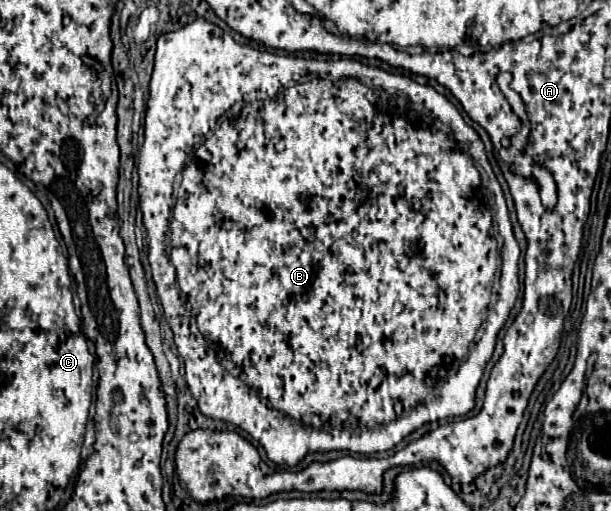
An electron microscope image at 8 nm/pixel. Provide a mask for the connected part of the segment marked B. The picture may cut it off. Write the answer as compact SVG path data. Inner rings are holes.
M197 18L197 20L195 20L195 22L191 22L191 24L187 24L187 26L183 26L183 28L179 28L179 30L175 30L175 32L167 32L167 34L161 34L161 38L159 38L159 40L157 40L157 54L155 54L155 68L153 68L153 76L151 76L151 94L149 94L149 102L147 102L147 114L145 114L145 124L144 124L144 140L143 140L143 148L141 148L141 152L139 152L139 154L138 154L138 157L137 157L137 172L138 172L138 174L139 174L139 183L138 183L138 194L139 194L139 204L141 204L141 212L143 212L143 226L145 226L145 230L146 230L146 235L147 235L147 244L149 244L149 264L151 264L151 272L153 272L153 282L155 282L155 286L157 286L157 296L159 296L159 300L161 300L161 306L163 306L163 312L165 312L165 318L167 318L167 322L169 322L169 326L171 326L171 330L173 330L173 334L175 334L175 344L177 344L177 350L179 350L179 356L181 356L181 360L183 360L183 362L185 362L185 380L187 380L187 386L189 386L189 390L191 390L191 394L193 394L193 398L195 398L195 400L197 400L197 404L199 404L199 410L201 410L201 412L203 412L203 414L205 414L205 416L207 416L207 418L213 418L213 420L223 420L223 422L227 422L227 424L233 424L233 426L239 426L239 428L241 428L241 430L245 430L245 432L249 432L249 434L251 434L251 436L253 436L253 438L255 438L255 440L257 440L257 442L261 442L261 446L263 446L263 448L265 448L265 452L267 452L267 458L269 458L269 460L273 460L273 462L277 462L277 464L285 464L285 466L297 466L297 464L299 464L299 462L301 462L301 460L303 460L303 458L305 458L305 456L307 456L307 454L309 454L309 452L329 452L329 450L351 450L351 452L363 452L363 454L371 454L371 452L383 452L383 450L389 450L389 448L393 448L393 446L397 446L397 444L399 444L399 442L401 442L401 440L403 440L403 438L405 438L405 436L407 436L407 434L411 434L411 432L413 432L413 430L417 430L417 428L421 428L421 426L423 426L423 424L427 424L427 422L433 422L433 421L438 421L438 420L440 420L440 419L445 419L445 418L453 418L453 416L465 416L465 414L467 414L467 412L471 412L471 410L473 410L473 408L475 408L475 390L477 390L477 386L479 386L479 382L481 382L481 378L483 378L483 368L485 368L485 364L487 364L487 362L489 362L489 360L491 360L491 356L493 356L493 350L495 350L495 342L497 342L497 334L499 334L499 330L501 330L501 328L503 328L503 324L505 324L505 320L507 320L507 316L509 316L509 312L511 312L511 306L513 306L513 304L515 304L515 300L517 300L517 294L519 294L519 289L520 289L520 284L519 284L519 270L517 270L517 262L519 262L519 257L520 257L520 253L521 253L521 251L520 251L520 247L519 247L519 244L517 244L517 240L515 240L515 236L514 236L514 233L513 233L513 228L512 228L512 223L511 223L511 221L510 221L510 216L509 216L509 210L508 210L508 208L507 208L507 204L505 204L505 198L503 198L503 190L501 190L501 184L499 184L499 182L497 182L497 178L495 178L495 174L493 174L493 170L491 170L491 164L489 164L489 160L487 160L487 154L485 154L485 146L483 146L483 142L481 142L481 138L479 138L479 134L477 134L477 132L475 132L475 130L471 130L471 126L467 126L467 124L465 124L465 120L463 120L463 116L461 116L461 114L459 114L459 112L457 112L457 108L455 108L455 106L453 106L453 104L451 104L451 102L449 102L449 100L447 100L447 98L445 98L445 96L443 96L443 94L439 94L439 92L435 92L435 90L433 90L433 88L431 88L431 86L427 86L427 84L417 84L417 82L415 82L415 80L411 80L411 78L407 78L407 76L403 76L403 74L389 74L389 72L385 72L385 70L381 70L381 68L371 68L371 66L365 66L365 64L362 64L362 63L361 63L361 62L358 62L358 61L357 61L357 60L355 60L355 59L353 59L353 58L340 58L340 59L338 59L338 60L335 60L335 61L333 61L333 60L331 60L331 61L325 61L325 60L317 60L317 59L313 59L313 58L312 58L312 59L311 59L311 58L309 58L309 59L306 59L306 58L304 58L304 57L297 57L297 56L293 56L293 55L285 55L285 54L273 54L273 52L267 52L267 50L257 50L257 48L251 48L251 46L247 46L247 44L237 44L237 42L235 42L235 40L233 40L233 38L231 38L231 36L229 36L229 34L227 34L227 32L225 32L225 30L221 30L221 28L219 28L219 26L217 26L217 24L211 24L211 22L207 22L207 20L205 20L205 18ZM393 82L397 82L397 88L393 88L393 86L391 86L391 84L393 84ZM465 144L469 144L469 148L471 148L471 154L473 154L473 158L475 158L475 160L479 160L479 164L481 164L481 170L483 170L483 178L485 178L485 186L487 186L487 188L489 188L489 192L491 192L491 200L493 200L493 214L491 214L491 206L489 206L489 198L485 198L485 192L483 192L483 178L481 178L481 174L479 174L479 170L477 170L477 166L475 166L475 162L473 162L473 158L471 158L471 154L469 154L469 150L467 150L467 148L465 148ZM179 172L181 172L181 184L179 184L179 190L177 190L177 196L175 196L175 206L173 206L173 196L171 196L171 192L173 192L173 180L175 180L175 176L177 176L177 174L179 174ZM369 186L377 186L377 188L379 188L379 204L381 204L381 208L383 208L383 206L385 206L385 208L383 208L383 210L381 210L381 208L377 208L377 204L369 204L369 200L365 200L365 196L369 196L369 192L365 192L365 190L371 190L371 188L369 188ZM493 215L494 215L494 219L495 219L495 220L496 220L496 221L497 221L497 224L498 224L498 230L499 230L499 234L500 234L500 236L503 236L503 240L505 240L505 244L503 244L503 247L502 247L502 250L501 250L501 252L499 252L499 244L497 244L497 238L495 238L495 236L493 236L493 218L491 218L491 216L493 216ZM169 226L171 226L171 250L169 250L169 252L167 252L167 234L169 234ZM499 256L501 256L501 258L502 258L502 267L501 267L501 280L500 280L500 286L501 286L501 287L500 287L500 289L499 289L499 291L498 291L498 294L499 294L499 298L497 298L497 304L493 304L493 308L489 308L489 302L491 302L491 294L493 294L493 280L495 280L495 274L497 274L497 266L499 266L499 264L497 264L497 258L499 258ZM191 320L195 320L195 328L197 328L197 330L195 330L195 332L193 332L193 330L191 330ZM261 356L273 356L273 358L271 358L271 362L273 362L273 364L271 364L271 368L267 368L267 364L265 364L265 366L263 366L263 364L257 364L257 360L261 360ZM461 372L465 372L465 388L457 388L457 386L461 386L461 384L463 384L463 382L459 382L459 378L457 378L457 376L461 376Z

